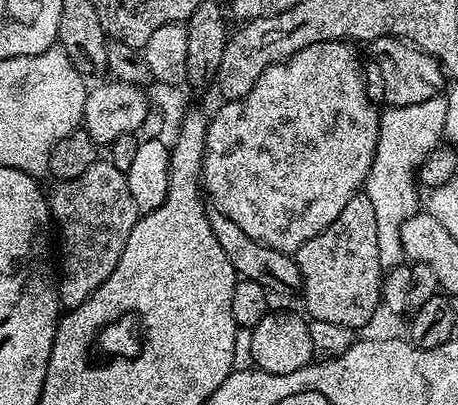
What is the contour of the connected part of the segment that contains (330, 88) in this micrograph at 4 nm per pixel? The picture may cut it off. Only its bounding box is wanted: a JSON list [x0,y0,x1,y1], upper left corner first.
[203,40,381,253]

